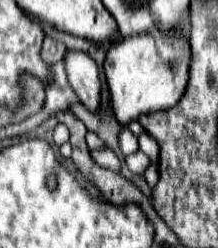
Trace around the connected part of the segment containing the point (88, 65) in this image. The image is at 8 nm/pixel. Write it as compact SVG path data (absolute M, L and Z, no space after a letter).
M68 50L64 62L66 62L68 80L76 96L80 98L80 102L86 106L88 112L96 114L100 110L100 92L102 92L96 62L88 54L78 50Z

